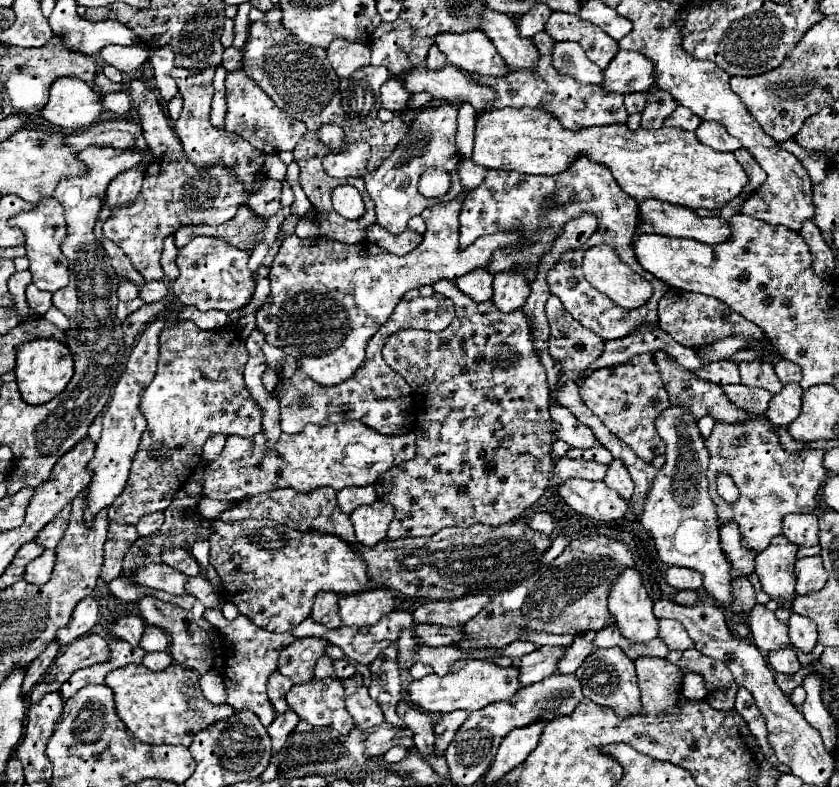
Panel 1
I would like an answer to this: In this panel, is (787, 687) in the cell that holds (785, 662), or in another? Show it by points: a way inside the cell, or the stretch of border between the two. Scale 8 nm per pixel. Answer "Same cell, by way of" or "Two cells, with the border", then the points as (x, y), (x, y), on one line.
Two cells, with the border (773, 672), (783, 673), (786, 675), (793, 675), (801, 669), (801, 666)

